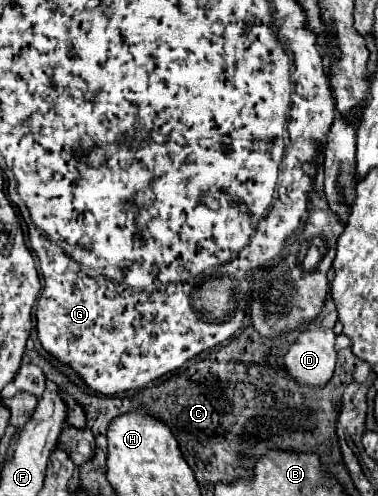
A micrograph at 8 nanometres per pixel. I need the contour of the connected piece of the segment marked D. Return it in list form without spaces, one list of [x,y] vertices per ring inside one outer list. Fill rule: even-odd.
[[[321,325],[305,329],[283,359],[287,375],[311,387],[323,387],[331,379],[337,363],[335,339],[333,329]]]

